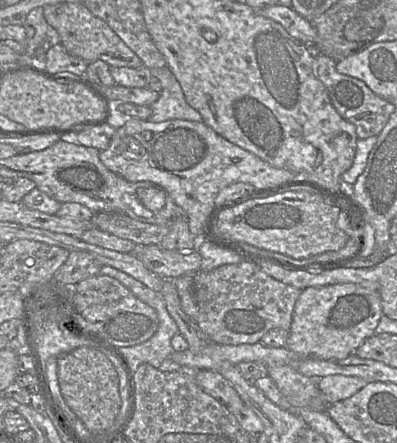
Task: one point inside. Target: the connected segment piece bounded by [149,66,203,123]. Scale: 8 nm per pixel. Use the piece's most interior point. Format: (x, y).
(171, 105)

